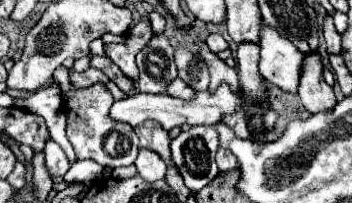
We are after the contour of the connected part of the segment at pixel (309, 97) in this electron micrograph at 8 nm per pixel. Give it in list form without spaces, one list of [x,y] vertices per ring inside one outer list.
[[[308,53],[306,65],[302,65],[302,79],[298,85],[298,95],[302,99],[302,105],[310,113],[320,113],[336,105],[334,91],[330,85],[326,85],[322,71],[324,71],[324,65],[322,65],[320,55]]]

